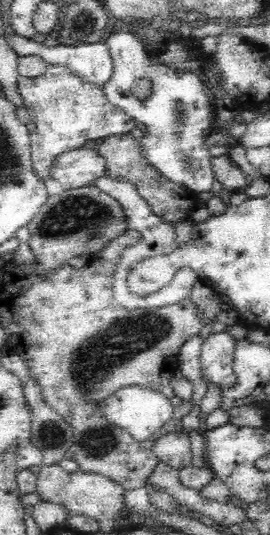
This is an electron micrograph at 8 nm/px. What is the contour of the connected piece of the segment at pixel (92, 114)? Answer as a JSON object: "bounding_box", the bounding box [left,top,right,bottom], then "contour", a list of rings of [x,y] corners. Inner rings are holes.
{"bounding_box":[17,64,136,183],"contour":[[[49,64],[43,75],[35,78],[20,76],[17,84],[19,94],[23,96],[23,106],[30,115],[32,170],[44,183],[47,183],[45,179],[50,177],[51,167],[60,154],[85,147],[87,141],[125,135],[136,126],[136,120],[126,115],[123,108],[107,100],[102,86],[83,81],[67,67]]]}

